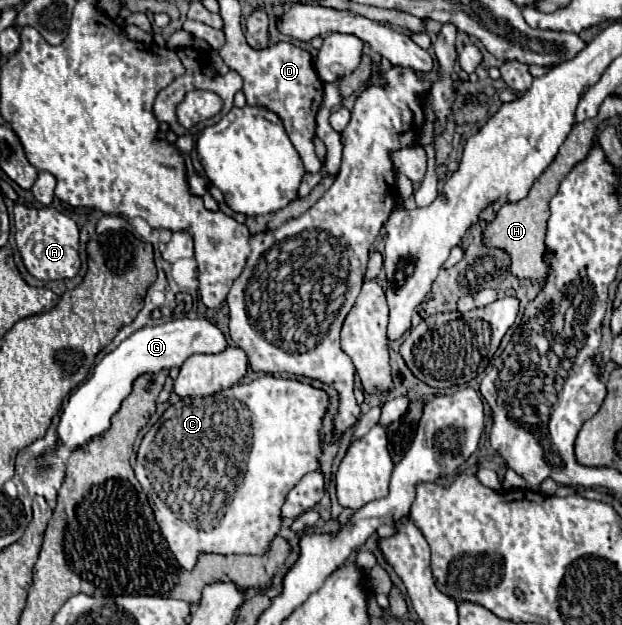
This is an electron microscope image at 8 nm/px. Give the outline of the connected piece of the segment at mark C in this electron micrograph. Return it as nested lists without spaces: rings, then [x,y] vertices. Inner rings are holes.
[[[271,374],[259,376],[257,380],[249,382],[249,384],[239,384],[233,386],[225,392],[207,396],[207,398],[191,398],[191,400],[179,400],[177,404],[171,404],[163,416],[151,426],[151,430],[145,434],[139,452],[137,452],[137,462],[135,462],[135,476],[143,488],[143,492],[147,492],[147,500],[149,506],[153,508],[155,520],[159,524],[159,530],[163,534],[163,538],[169,544],[169,550],[173,552],[173,556],[177,558],[177,562],[185,568],[185,570],[193,570],[197,564],[195,560],[199,558],[199,554],[265,554],[269,552],[271,540],[277,536],[283,518],[281,518],[281,506],[289,494],[291,488],[295,488],[299,484],[299,480],[307,474],[307,472],[315,472],[319,468],[319,456],[323,454],[323,440],[321,440],[321,428],[323,428],[323,418],[327,414],[329,408],[329,394],[321,388],[313,388],[311,384],[299,382],[299,380],[291,380],[291,378],[275,378]],[[223,490],[225,498],[221,500],[215,498],[215,494]]]

